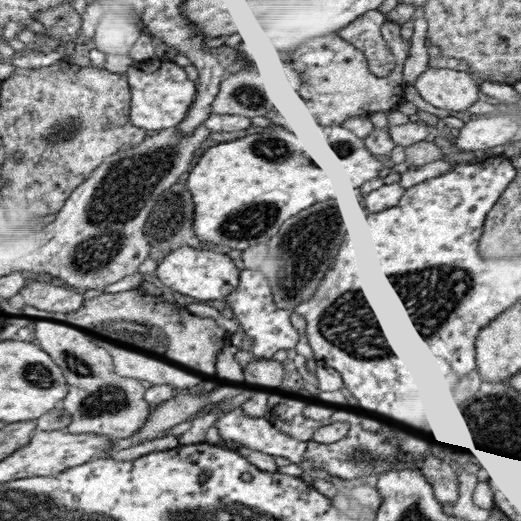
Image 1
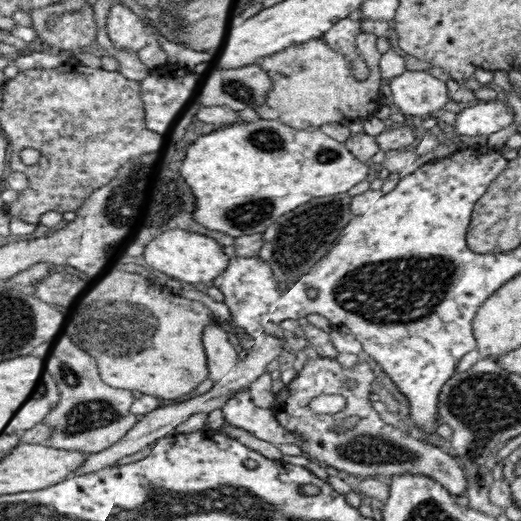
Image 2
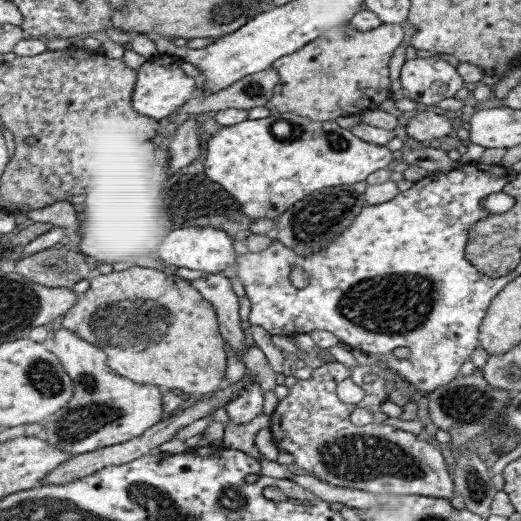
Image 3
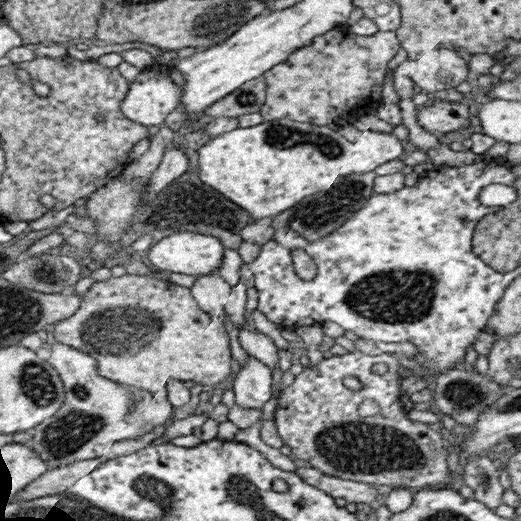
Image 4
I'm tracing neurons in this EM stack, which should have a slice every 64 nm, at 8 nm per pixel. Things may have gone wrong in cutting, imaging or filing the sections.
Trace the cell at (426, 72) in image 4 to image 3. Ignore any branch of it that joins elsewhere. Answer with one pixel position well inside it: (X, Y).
(426, 80)

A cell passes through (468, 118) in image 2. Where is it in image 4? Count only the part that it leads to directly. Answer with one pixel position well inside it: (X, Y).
(514, 121)

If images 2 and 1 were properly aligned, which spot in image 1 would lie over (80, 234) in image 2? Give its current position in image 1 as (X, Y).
(61, 236)

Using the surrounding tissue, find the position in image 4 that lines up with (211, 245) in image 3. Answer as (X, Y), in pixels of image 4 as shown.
(205, 253)

